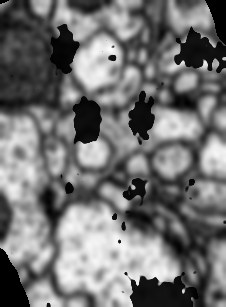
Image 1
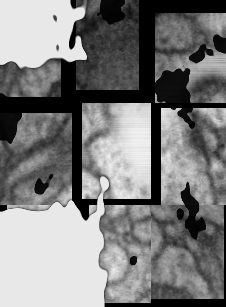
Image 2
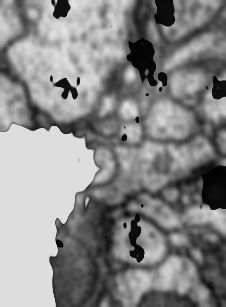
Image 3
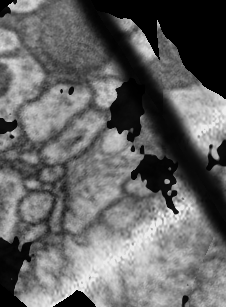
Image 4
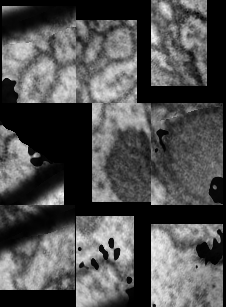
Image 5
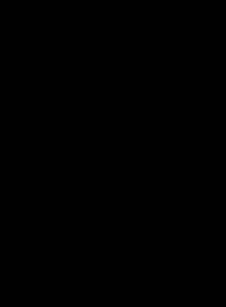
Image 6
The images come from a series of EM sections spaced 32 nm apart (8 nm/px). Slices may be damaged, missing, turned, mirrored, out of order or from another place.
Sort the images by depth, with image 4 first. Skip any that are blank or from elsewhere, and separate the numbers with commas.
4, 5, 1, 2, 3

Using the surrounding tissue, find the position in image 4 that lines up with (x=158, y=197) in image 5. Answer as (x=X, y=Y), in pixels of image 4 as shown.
(x=54, y=94)

